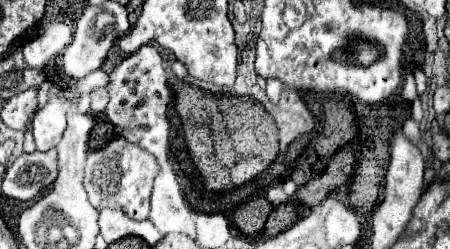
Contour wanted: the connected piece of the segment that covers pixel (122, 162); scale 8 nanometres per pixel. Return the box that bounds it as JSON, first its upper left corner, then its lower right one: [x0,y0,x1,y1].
[84,138,158,220]

